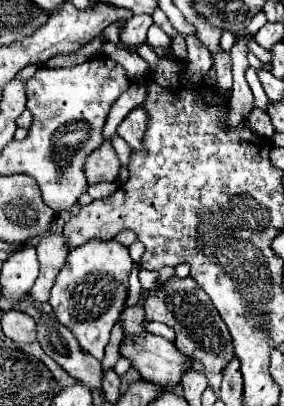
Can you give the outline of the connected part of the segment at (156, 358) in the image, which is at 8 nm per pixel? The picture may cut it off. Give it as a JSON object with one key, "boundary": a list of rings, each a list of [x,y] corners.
{"boundary":[[[152,333],[124,337],[120,343],[120,355],[132,361],[132,367],[144,379],[164,387],[178,385],[184,367],[190,363],[172,341]]]}

